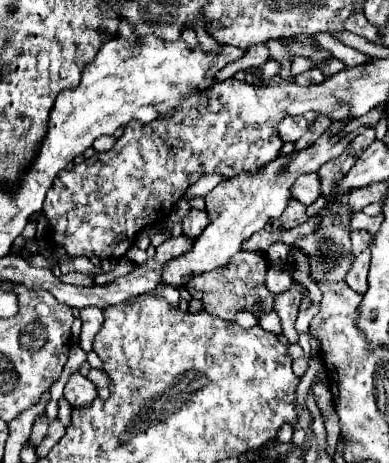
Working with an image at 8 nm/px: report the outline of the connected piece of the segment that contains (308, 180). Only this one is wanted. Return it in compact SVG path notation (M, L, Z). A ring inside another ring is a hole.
M303 174L291 186L291 196L301 204L309 206L319 198L319 178L317 174Z

